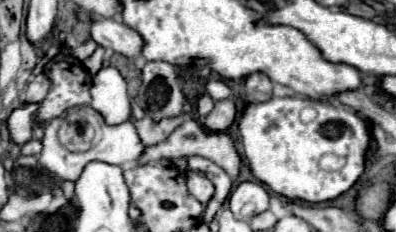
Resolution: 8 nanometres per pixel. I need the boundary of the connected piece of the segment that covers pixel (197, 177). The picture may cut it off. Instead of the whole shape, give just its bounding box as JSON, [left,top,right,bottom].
[187,174,215,204]

